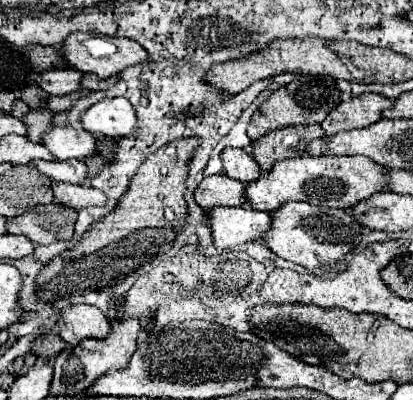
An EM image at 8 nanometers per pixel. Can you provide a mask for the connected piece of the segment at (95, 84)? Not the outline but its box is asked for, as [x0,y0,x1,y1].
[80,74,118,90]

